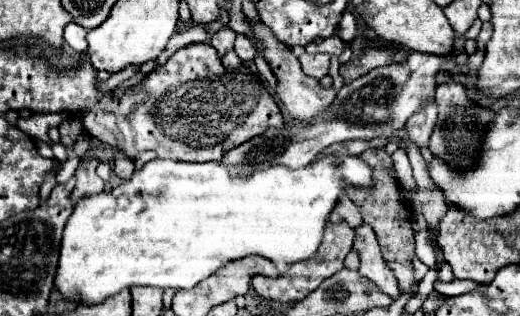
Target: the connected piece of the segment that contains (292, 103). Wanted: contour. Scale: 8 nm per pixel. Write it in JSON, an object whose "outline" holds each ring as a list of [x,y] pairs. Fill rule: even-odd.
{"outline":[[[249,21],[249,27],[251,27],[251,33],[253,33],[253,35],[247,35],[247,37],[263,43],[263,59],[267,61],[267,65],[269,65],[271,71],[273,71],[273,75],[277,77],[277,95],[279,95],[279,99],[283,101],[283,105],[287,107],[287,111],[291,113],[291,117],[293,117],[295,121],[299,121],[299,123],[311,121],[319,111],[327,109],[327,107],[333,103],[333,99],[335,99],[335,89],[331,89],[331,87],[329,87],[329,89],[323,89],[317,79],[307,77],[307,75],[303,73],[303,69],[301,69],[297,57],[295,57],[285,45],[281,45],[281,41],[277,41],[277,39],[273,37],[273,33],[271,33],[269,27],[265,27],[263,23],[253,23],[253,21]]]}

